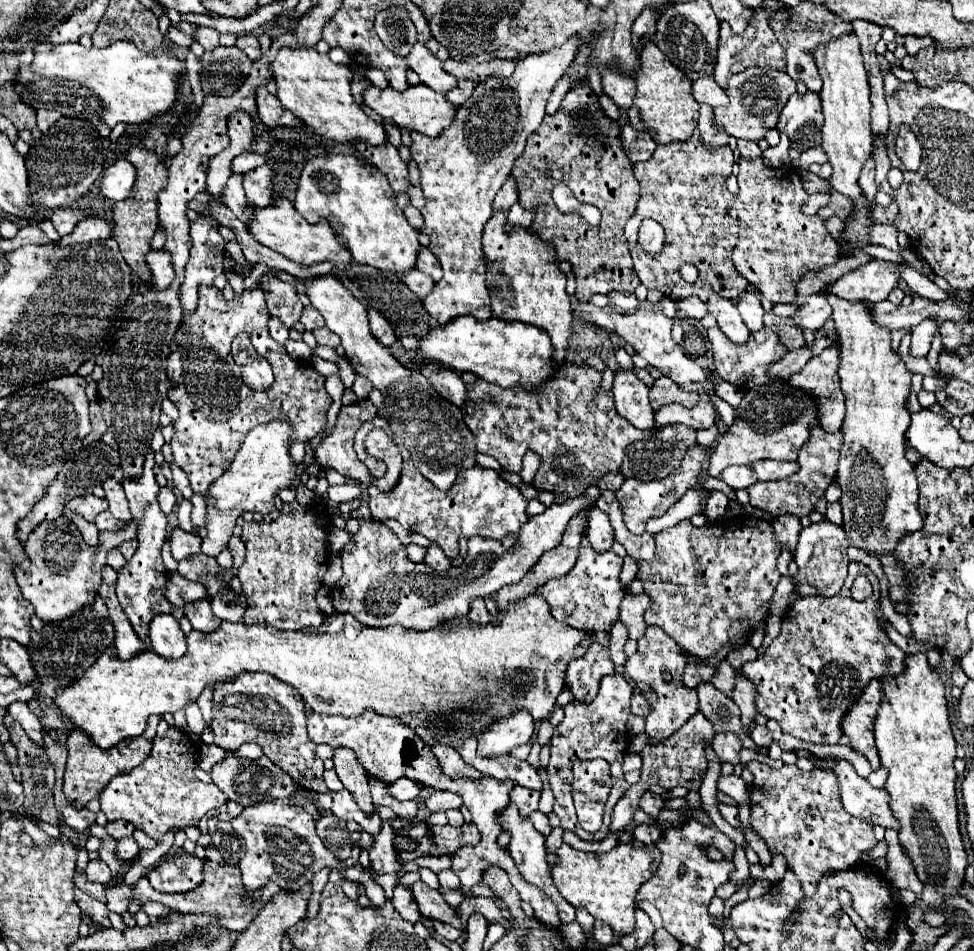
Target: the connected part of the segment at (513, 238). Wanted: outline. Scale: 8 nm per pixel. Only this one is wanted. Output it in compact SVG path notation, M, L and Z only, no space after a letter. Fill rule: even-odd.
M495 211L489 223L485 225L483 233L483 251L485 251L485 265L487 265L487 289L491 295L491 309L493 315L505 321L521 321L521 323L531 323L535 327L541 327L549 333L553 349L555 349L555 361L563 361L567 355L567 341L571 335L571 305L569 305L569 295L565 291L567 277L565 273L557 267L557 253L551 243L543 243L541 237L533 229L523 229L523 227L513 227L507 229L507 213Z

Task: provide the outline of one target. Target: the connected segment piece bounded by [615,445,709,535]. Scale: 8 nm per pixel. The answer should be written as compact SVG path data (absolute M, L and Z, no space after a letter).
M697 445L697 447L693 447L693 449L689 449L689 451L685 453L681 467L679 467L677 471L673 471L669 477L661 479L661 481L643 483L643 481L633 479L633 477L627 479L627 481L621 485L621 489L615 493L615 497L617 497L619 505L621 505L623 521L625 521L627 529L629 529L631 533L635 533L635 535L643 535L643 533L645 533L645 523L647 523L647 519L651 519L651 517L663 517L663 515L667 513L667 509L669 509L675 501L679 501L679 499L685 495L687 489L691 489L691 487L697 485L697 477L699 477L699 473L701 473L701 467L703 467L703 461L707 459L707 455L709 455L707 449L703 449L701 445Z

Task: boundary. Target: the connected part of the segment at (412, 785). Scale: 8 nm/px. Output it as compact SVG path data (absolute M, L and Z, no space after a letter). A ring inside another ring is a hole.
M397 779L395 783L391 783L389 787L389 795L393 795L397 801L409 801L409 799L415 799L419 793L421 793L423 787L419 787L415 781L411 779Z

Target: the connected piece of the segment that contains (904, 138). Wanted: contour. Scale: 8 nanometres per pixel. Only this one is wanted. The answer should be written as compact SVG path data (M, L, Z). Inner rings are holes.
M909 125L899 127L897 143L895 143L895 153L905 165L907 171L917 171L919 161L921 161L921 145Z

